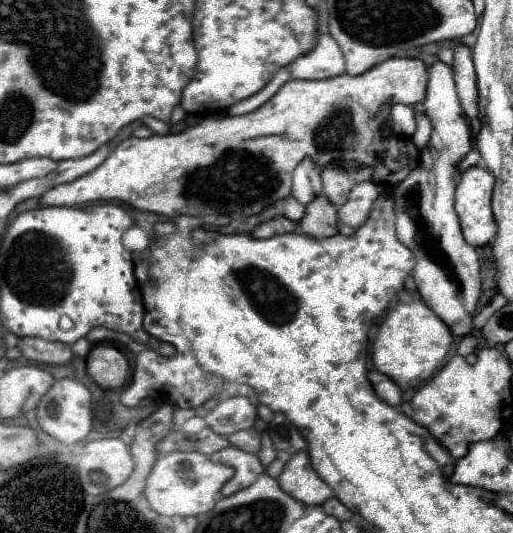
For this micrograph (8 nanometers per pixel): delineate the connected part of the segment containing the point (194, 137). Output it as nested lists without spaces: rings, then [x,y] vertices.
[[[387,59],[377,67],[371,67],[363,75],[339,75],[321,81],[291,79],[257,111],[239,117],[207,117],[197,125],[185,129],[179,135],[151,135],[147,139],[129,137],[121,141],[115,151],[89,175],[75,179],[71,183],[57,185],[45,195],[41,195],[41,205],[81,205],[91,201],[123,201],[135,209],[151,211],[165,217],[185,215],[211,215],[211,213],[241,213],[257,215],[267,205],[289,197],[291,193],[291,173],[303,157],[311,157],[319,167],[331,161],[345,163],[349,167],[373,165],[375,183],[395,185],[403,181],[411,171],[411,157],[417,157],[417,147],[403,137],[381,137],[379,127],[391,126],[391,105],[405,103],[417,105],[425,99],[427,89],[427,67],[419,59]]]

